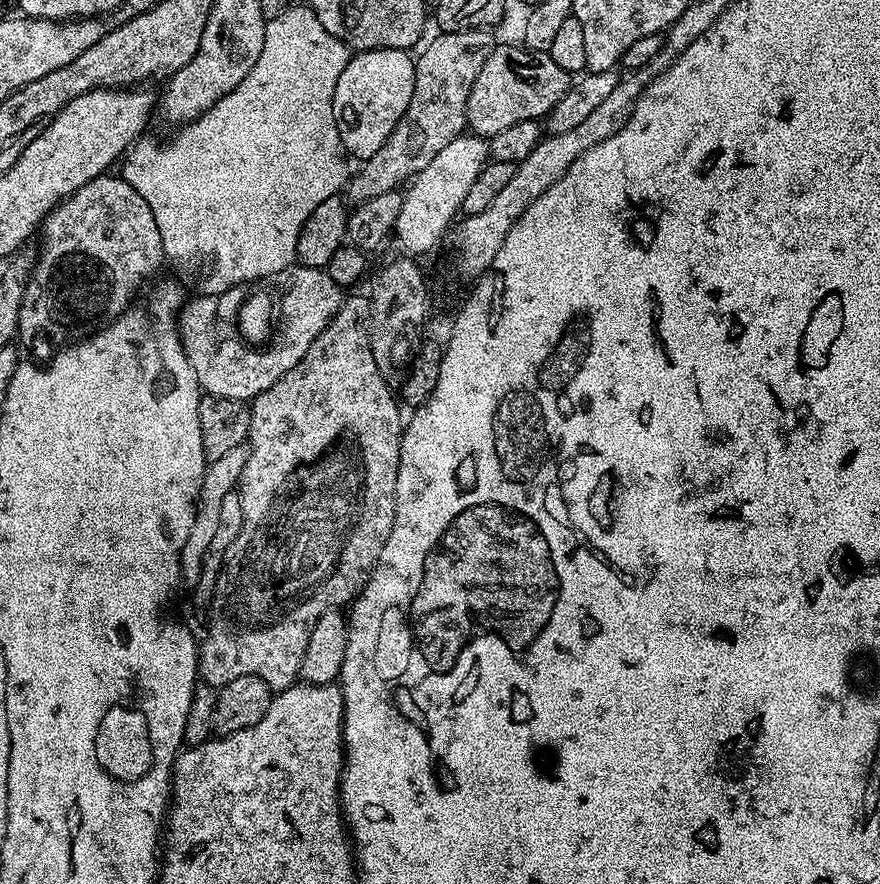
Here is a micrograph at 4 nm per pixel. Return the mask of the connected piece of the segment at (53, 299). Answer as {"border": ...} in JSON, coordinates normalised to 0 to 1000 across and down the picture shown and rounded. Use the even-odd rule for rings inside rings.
{"border":[[[119,197],[107,201],[102,206],[98,206],[98,210],[93,210],[84,219],[80,219],[65,233],[55,245],[50,248],[48,255],[48,267],[50,262],[50,285],[44,286],[43,298],[33,316],[32,327],[27,330],[27,342],[30,347],[23,354],[23,371],[32,380],[36,380],[40,376],[56,376],[64,385],[76,386],[78,383],[77,376],[88,376],[88,381],[99,382],[107,376],[113,376],[120,367],[135,360],[139,354],[156,338],[155,329],[181,305],[185,299],[189,299],[186,279],[184,278],[184,265],[180,265],[180,251],[175,251],[175,242],[170,242],[170,233],[166,233],[166,227],[161,225],[161,219],[157,219],[157,215],[152,215],[152,210],[148,210],[148,206],[141,204],[140,198]],[[77,330],[86,330],[82,335],[82,339],[77,339]]]}

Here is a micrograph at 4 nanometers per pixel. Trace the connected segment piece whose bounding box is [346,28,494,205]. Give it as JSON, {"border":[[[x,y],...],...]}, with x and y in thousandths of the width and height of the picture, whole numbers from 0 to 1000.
{"border":[[[548,32],[500,36],[486,51],[481,51],[482,60],[472,64],[470,106],[466,106],[466,120],[461,120],[461,129],[457,129],[443,156],[439,156],[434,170],[413,182],[408,187],[409,196],[406,199],[403,196],[394,205],[394,225],[401,232],[430,224],[430,219],[451,216],[480,191],[489,188],[493,178],[506,165],[511,165],[516,156],[524,154],[532,138],[530,115],[534,111],[534,97],[539,97],[539,88],[543,88],[548,70],[557,66],[561,53],[559,40],[558,35]]]}

